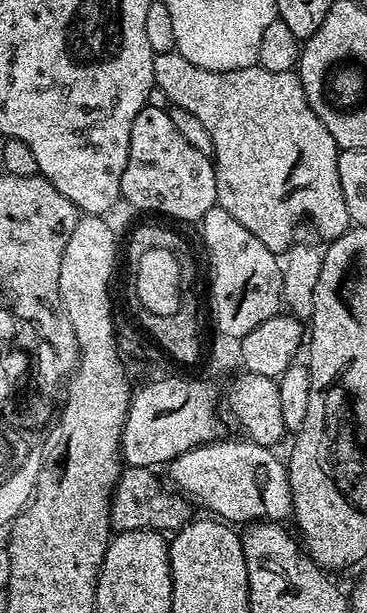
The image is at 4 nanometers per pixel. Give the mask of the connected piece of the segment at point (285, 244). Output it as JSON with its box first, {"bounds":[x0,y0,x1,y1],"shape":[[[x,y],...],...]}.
{"bounds":[153,50,351,253],"shape":[[[172,50],[162,55],[154,55],[153,82],[156,90],[162,91],[170,99],[168,102],[172,106],[187,109],[187,113],[192,113],[203,124],[203,129],[207,129],[213,146],[211,158],[214,162],[213,172],[215,173],[215,189],[217,190],[216,206],[227,209],[227,213],[231,213],[231,217],[235,217],[235,221],[239,221],[239,225],[243,225],[243,229],[247,229],[247,233],[255,233],[255,237],[259,237],[259,241],[263,241],[263,245],[267,245],[267,249],[271,249],[275,253],[284,253],[295,242],[296,235],[293,234],[296,233],[297,226],[304,219],[310,219],[313,222],[314,229],[325,238],[325,241],[337,239],[344,231],[349,230],[351,226],[349,210],[347,209],[347,201],[343,197],[343,185],[339,185],[339,165],[337,164],[339,148],[335,137],[331,137],[331,133],[327,133],[323,121],[319,121],[319,117],[315,117],[315,113],[307,101],[307,93],[303,93],[301,76],[297,74],[296,70],[271,73],[271,69],[263,69],[254,65],[234,71],[212,71],[211,69],[203,69],[199,65],[191,65],[191,61],[187,61],[187,57],[178,55],[176,50]]]}

